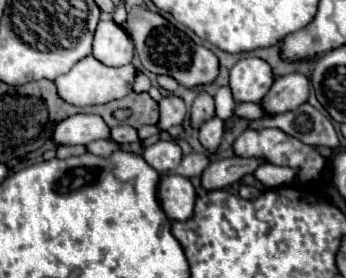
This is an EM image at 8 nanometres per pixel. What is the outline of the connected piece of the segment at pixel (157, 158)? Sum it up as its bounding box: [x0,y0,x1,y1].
[143,141,181,173]

